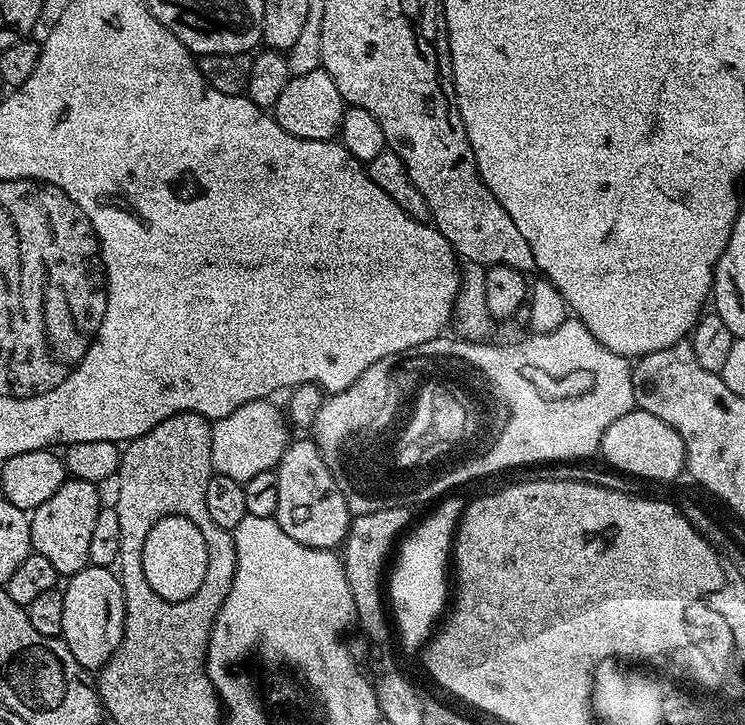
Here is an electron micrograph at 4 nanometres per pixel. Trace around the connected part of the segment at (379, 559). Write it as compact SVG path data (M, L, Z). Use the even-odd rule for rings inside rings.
M407 507L377 510L355 517L352 525L348 527L348 539L342 545L342 559L350 594L356 592L354 602L363 596L370 597L379 593L379 588L381 591L390 557L398 544L398 537L409 527L408 512Z

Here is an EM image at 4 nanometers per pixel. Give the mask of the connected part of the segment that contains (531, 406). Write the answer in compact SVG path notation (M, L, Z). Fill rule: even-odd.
M565 318L554 330L528 334L525 340L516 340L513 344L455 339L441 334L414 348L416 352L448 352L448 356L464 356L464 360L480 364L480 368L500 384L500 392L512 400L508 444L500 444L488 460L472 464L472 468L468 468L470 477L472 472L482 472L488 478L499 468L516 468L539 460L595 457L606 426L636 408L629 357L606 350L581 320Z

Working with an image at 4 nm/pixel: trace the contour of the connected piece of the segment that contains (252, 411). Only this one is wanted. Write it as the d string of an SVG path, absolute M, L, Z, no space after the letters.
M267 399L244 403L233 414L213 421L211 462L217 475L244 483L257 474L275 469L280 463L281 456L290 443L290 435L288 436L281 409L272 403L274 402Z

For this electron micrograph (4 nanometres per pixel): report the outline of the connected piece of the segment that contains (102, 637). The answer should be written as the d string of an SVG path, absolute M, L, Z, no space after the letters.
M89 566L67 577L63 585L62 630L64 645L85 670L99 670L112 657L124 637L124 587L111 567Z

